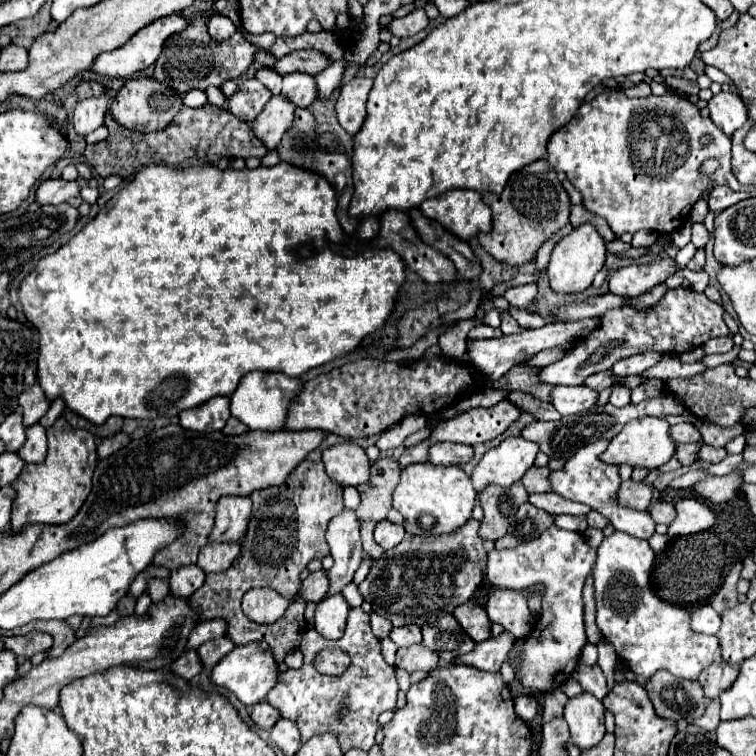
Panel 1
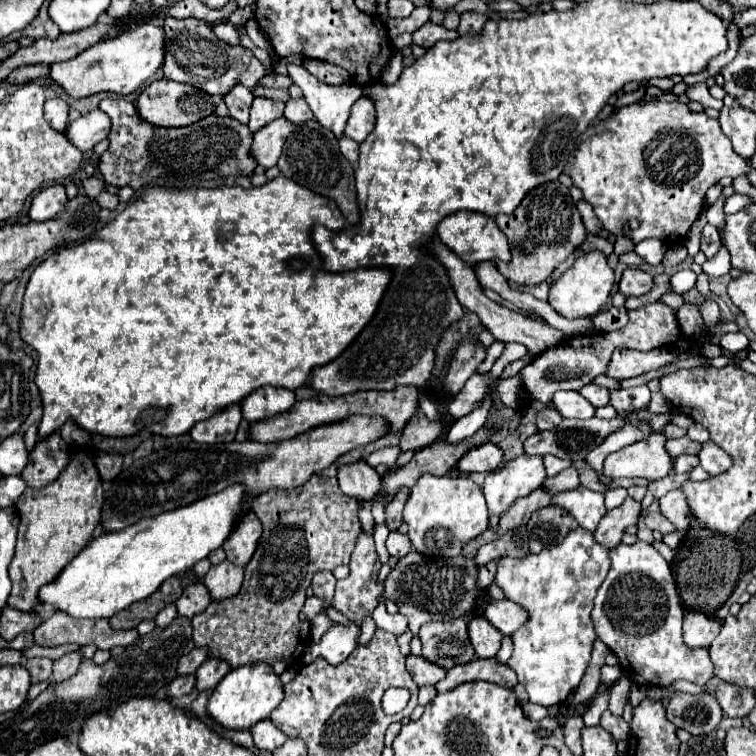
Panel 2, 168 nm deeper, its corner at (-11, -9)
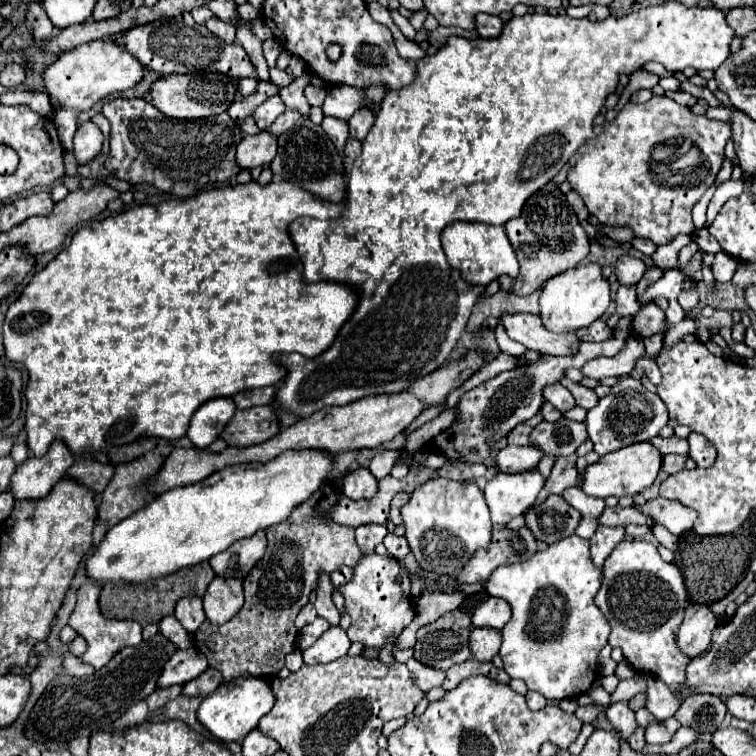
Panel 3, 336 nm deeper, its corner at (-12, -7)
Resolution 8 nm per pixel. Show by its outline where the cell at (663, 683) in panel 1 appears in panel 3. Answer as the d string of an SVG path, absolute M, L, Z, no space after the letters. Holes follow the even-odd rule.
M694 694L682 700L674 718L682 726L690 726L700 734L712 734L726 716L726 704L714 694Z

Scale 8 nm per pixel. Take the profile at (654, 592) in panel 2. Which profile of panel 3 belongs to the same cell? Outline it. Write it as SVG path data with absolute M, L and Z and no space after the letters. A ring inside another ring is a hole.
M644 540L620 542L604 562L604 582L594 602L612 628L608 644L620 648L636 672L656 676L668 686L686 682L686 666L692 658L676 644L682 612L688 606L684 578L674 564L660 558L654 544Z

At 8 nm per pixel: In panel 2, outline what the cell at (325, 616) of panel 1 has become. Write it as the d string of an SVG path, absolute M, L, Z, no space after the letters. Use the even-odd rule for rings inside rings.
M343 624L331 626L317 644L311 644L303 652L301 660L305 664L309 664L315 658L325 658L329 664L341 664L355 650L359 632L361 630L355 624L351 624L351 626L343 626Z

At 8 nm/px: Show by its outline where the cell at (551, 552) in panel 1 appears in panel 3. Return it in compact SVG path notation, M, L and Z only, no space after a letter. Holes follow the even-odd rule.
M576 534L536 552L524 562L500 566L492 572L486 592L490 596L504 598L512 606L512 618L502 628L504 640L500 648L504 670L512 678L524 680L528 690L540 692L546 700L556 702L564 698L576 698L592 688L592 684L598 680L598 654L608 644L610 634L604 614L594 604L594 596L602 586L602 578L602 570L596 568L590 558L588 540Z

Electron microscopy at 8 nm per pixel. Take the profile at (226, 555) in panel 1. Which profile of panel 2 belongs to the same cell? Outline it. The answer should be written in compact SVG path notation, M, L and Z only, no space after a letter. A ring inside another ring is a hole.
M221 562L211 566L211 570L203 576L203 584L211 594L211 600L221 602L225 598L233 598L243 582L243 568L231 562Z

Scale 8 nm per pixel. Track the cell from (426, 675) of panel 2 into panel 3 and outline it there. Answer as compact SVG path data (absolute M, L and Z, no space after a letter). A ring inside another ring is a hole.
M410 658L406 662L406 666L408 666L414 682L420 686L422 692L428 692L434 686L442 686L442 682L444 682L444 672L440 672L436 668L428 668L422 662L416 662L414 658Z

